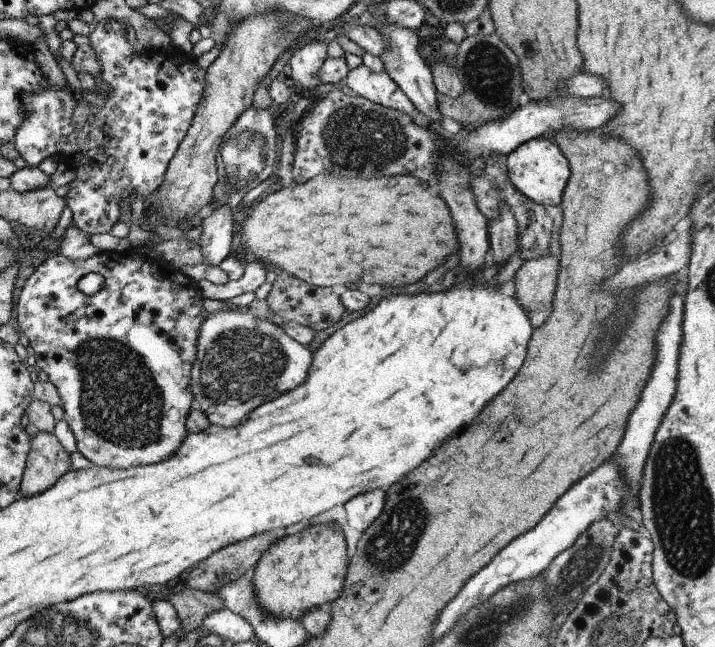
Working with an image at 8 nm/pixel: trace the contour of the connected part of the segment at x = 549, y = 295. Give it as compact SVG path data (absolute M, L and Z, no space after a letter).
M545 254L541 258L535 258L535 260L525 262L514 274L514 278L512 279L514 284L514 297L519 303L519 306L521 306L521 310L527 315L527 320L529 320L532 330L539 328L551 312L558 268L558 260Z

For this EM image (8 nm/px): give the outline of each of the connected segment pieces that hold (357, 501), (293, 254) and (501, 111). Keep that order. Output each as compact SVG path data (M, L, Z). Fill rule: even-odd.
M377 489L350 498L343 505L350 528L357 532L364 531L375 520L375 516L381 512L383 500L385 500L384 491Z
M329 172L319 174L303 184L294 183L293 186L280 188L277 192L267 194L253 206L251 210L246 210L237 217L236 237L234 243L241 244L242 250L249 250L250 257L259 260L267 270L283 270L287 274L307 282L316 287L345 286L345 284L357 284L359 280L369 280L369 284L381 284L381 286L403 286L421 280L429 270L433 270L443 256L447 256L451 250L459 250L457 236L455 236L454 223L451 224L451 214L448 206L443 204L441 198L429 194L430 184L421 182L413 176L394 176L394 177L369 177L364 176L355 178L345 178L331 175Z
M495 31L488 35L466 36L458 44L452 63L463 94L457 100L438 95L437 110L441 117L474 129L490 120L505 118L517 108L517 98L523 92L518 60L509 47L499 40Z

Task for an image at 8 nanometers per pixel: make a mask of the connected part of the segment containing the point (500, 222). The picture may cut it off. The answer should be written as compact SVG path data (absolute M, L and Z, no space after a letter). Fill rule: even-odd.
M502 202L499 216L488 222L488 259L493 264L503 264L517 250L516 222L509 207Z

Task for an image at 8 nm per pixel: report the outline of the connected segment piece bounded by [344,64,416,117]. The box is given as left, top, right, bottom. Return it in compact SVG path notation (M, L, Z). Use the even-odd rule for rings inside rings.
M361 64L347 71L344 83L357 95L379 106L403 112L410 117L416 114L415 107L386 72L371 72Z

